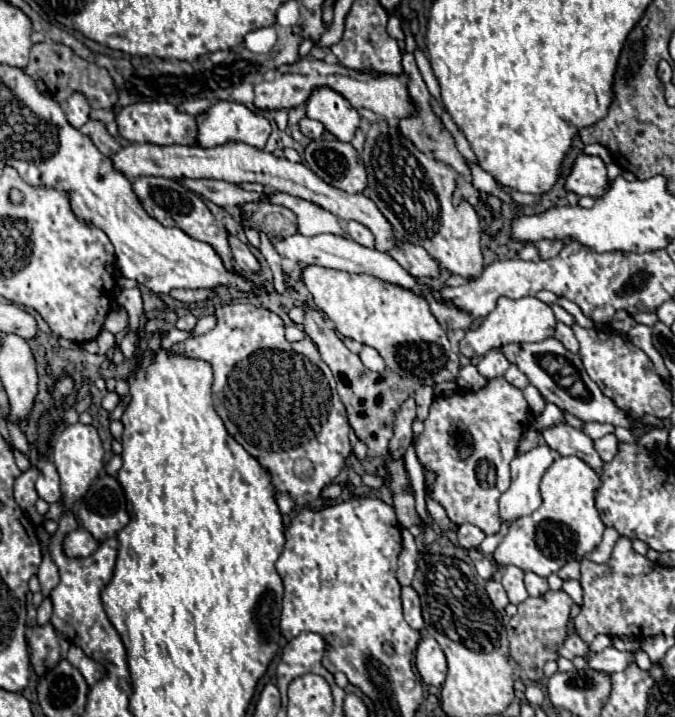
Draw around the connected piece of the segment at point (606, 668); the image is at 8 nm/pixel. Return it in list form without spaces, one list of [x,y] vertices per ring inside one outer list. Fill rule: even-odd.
[[[606,647],[600,653],[590,653],[586,657],[586,663],[590,669],[594,671],[602,671],[602,673],[614,673],[614,671],[622,671],[630,661],[634,661],[632,653],[622,653],[614,647]]]

